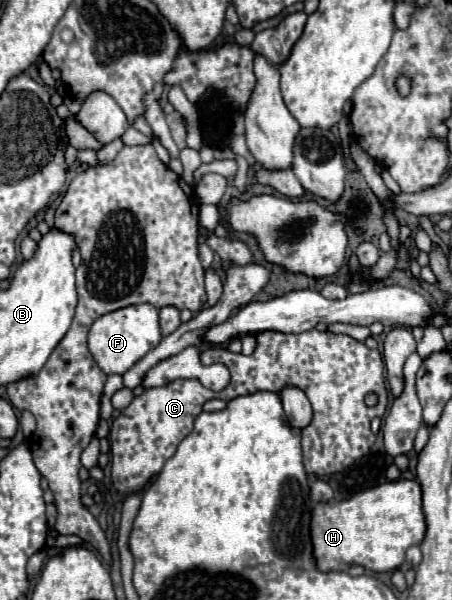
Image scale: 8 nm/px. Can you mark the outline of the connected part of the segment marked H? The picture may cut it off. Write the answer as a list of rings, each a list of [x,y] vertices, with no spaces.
[[[397,479],[339,503],[319,503],[311,515],[313,553],[321,571],[347,571],[351,565],[361,565],[375,573],[395,571],[405,561],[405,551],[423,541],[425,529],[417,479]]]

